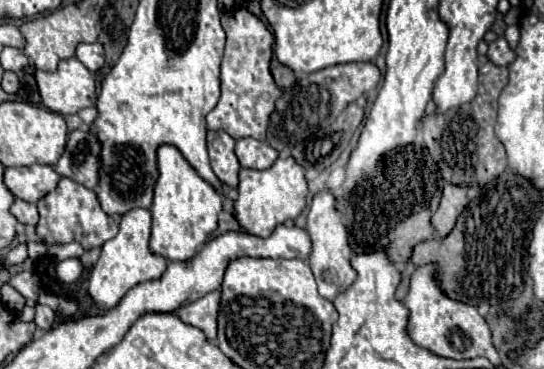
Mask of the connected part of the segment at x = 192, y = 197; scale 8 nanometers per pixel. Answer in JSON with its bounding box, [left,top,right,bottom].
[149,145,221,261]

